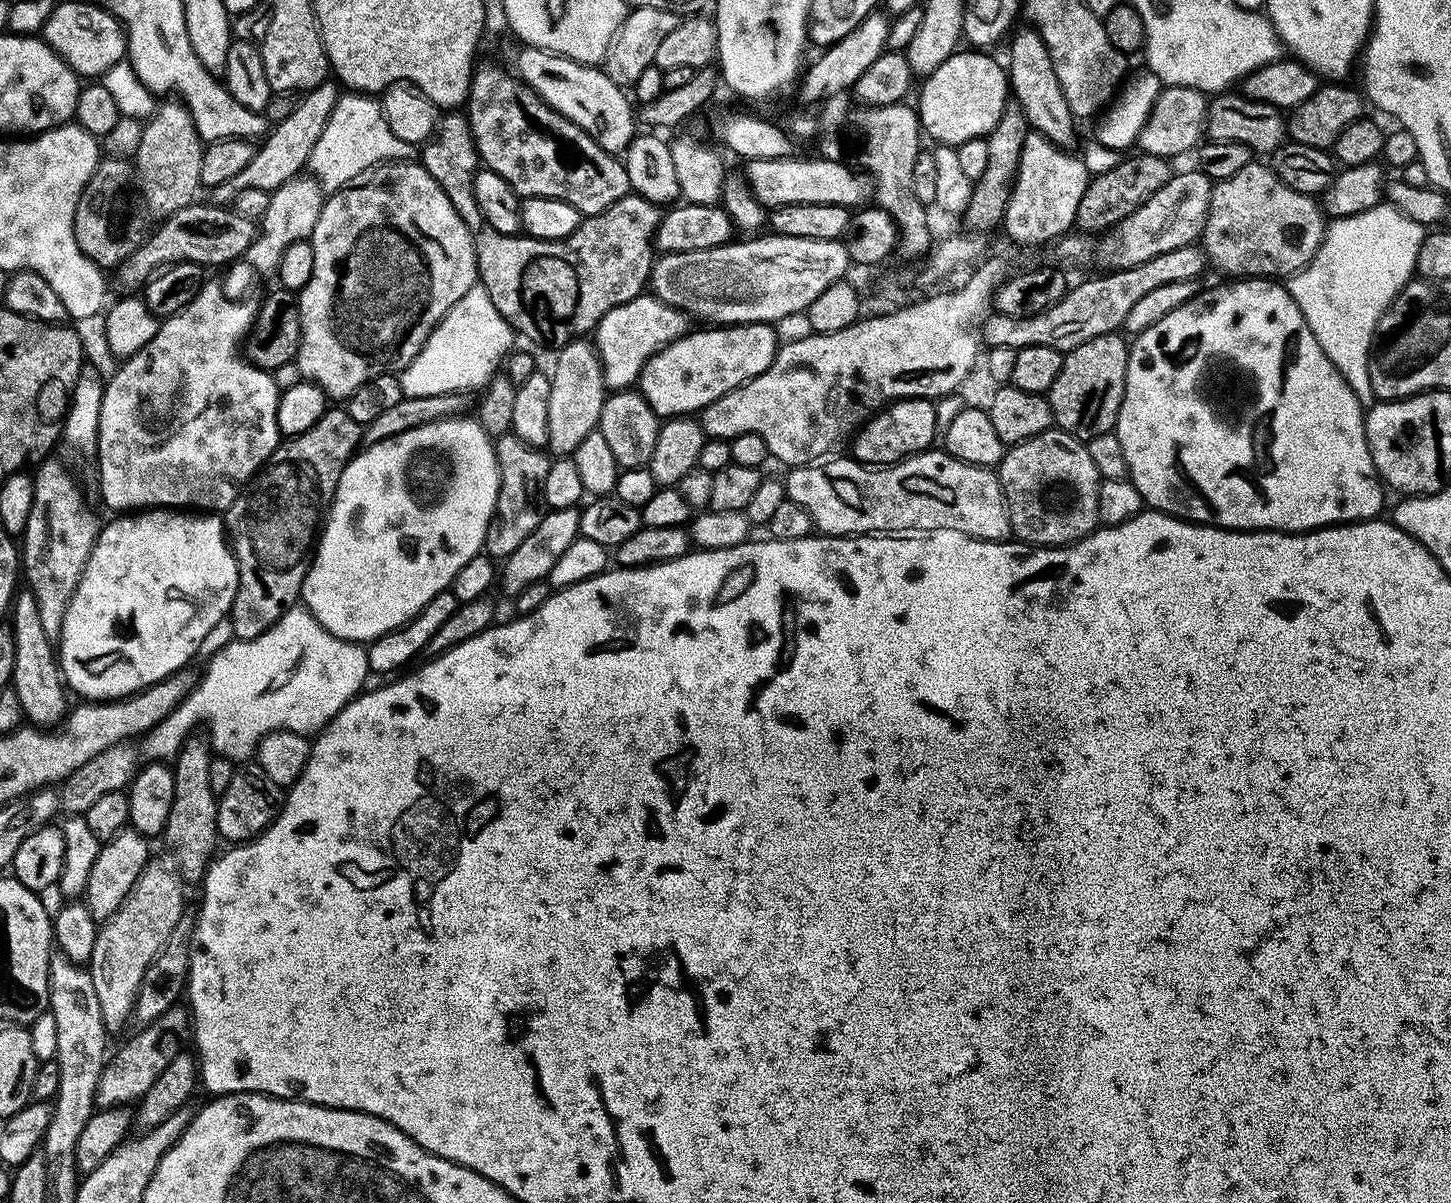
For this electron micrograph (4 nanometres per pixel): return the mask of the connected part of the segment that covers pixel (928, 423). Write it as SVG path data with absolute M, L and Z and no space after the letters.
M898 400L883 408L860 426L851 441L851 459L865 466L891 466L899 464L909 456L917 456L933 447L932 439L937 439L936 407L931 400Z

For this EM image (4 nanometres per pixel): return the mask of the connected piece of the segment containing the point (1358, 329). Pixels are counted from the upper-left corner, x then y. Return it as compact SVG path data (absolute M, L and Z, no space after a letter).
M1364 212L1353 216L1335 217L1324 229L1324 240L1330 246L1334 244L1334 248L1330 248L1330 270L1326 270L1326 266L1322 264L1318 268L1316 264L1316 270L1310 270L1310 276L1299 271L1287 281L1286 287L1298 310L1302 310L1314 338L1318 338L1318 346L1322 346L1326 358L1334 362L1350 390L1354 390L1360 407L1367 410L1377 403L1374 390L1370 386L1368 365L1372 335L1376 333L1376 324L1388 309L1389 302L1413 279L1420 244L1396 244L1396 220L1364 220Z

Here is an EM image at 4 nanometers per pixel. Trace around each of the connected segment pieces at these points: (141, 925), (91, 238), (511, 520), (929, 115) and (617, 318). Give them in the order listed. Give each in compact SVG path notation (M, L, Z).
M171 854L163 855L153 855L149 859L126 902L122 902L116 913L99 925L94 954L86 965L94 978L94 990L98 994L98 1006L102 1006L104 1027L109 1030L129 1023L146 966L150 966L154 954L162 950L166 938L170 938L170 930L178 926L178 918L186 912L184 884L176 869L179 868L178 861Z
M109 155L101 159L92 171L92 176L86 182L78 198L78 206L74 210L74 238L78 242L78 250L86 258L90 258L90 262L97 264L101 270L119 269L124 260L130 258L130 254L134 254L138 246L144 244L150 232L147 219L149 220L146 209L134 187L133 165L127 159Z
M505 430L500 437L497 435L494 447L500 471L498 502L482 544L488 547L490 555L503 558L514 554L514 550L518 550L523 540L538 527L538 522L542 522L546 511L546 474L552 460L547 451L532 447L511 430Z
M957 50L938 70L923 77L918 115L925 137L940 146L970 142L970 138L987 137L1010 99L1010 85L1005 65L984 50Z
M641 294L622 306L614 306L596 324L594 343L604 371L604 386L608 390L628 390L640 379L646 362L666 345L673 344L689 331L689 317L679 308L657 300L651 294Z

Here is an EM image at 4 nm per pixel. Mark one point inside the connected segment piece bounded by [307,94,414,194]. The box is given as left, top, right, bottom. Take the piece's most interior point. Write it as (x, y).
(357, 136)

